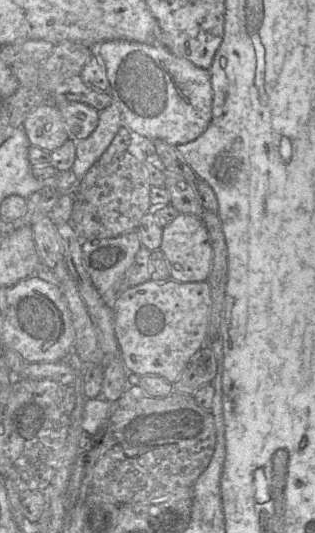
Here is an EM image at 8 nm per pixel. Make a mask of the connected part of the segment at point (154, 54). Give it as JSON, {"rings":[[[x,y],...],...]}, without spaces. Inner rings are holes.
{"rings":[[[128,40],[104,41],[97,46],[97,55],[106,69],[110,94],[122,113],[123,124],[135,137],[163,140],[170,145],[194,141],[207,129],[212,118],[213,90],[210,72],[176,56],[158,43]]]}

